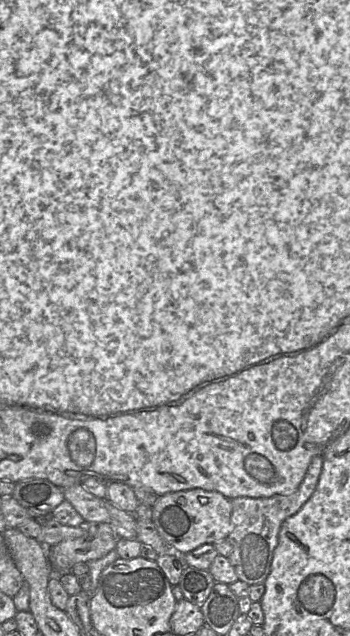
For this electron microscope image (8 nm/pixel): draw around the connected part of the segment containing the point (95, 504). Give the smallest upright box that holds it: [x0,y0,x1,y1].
[63,484,110,523]

